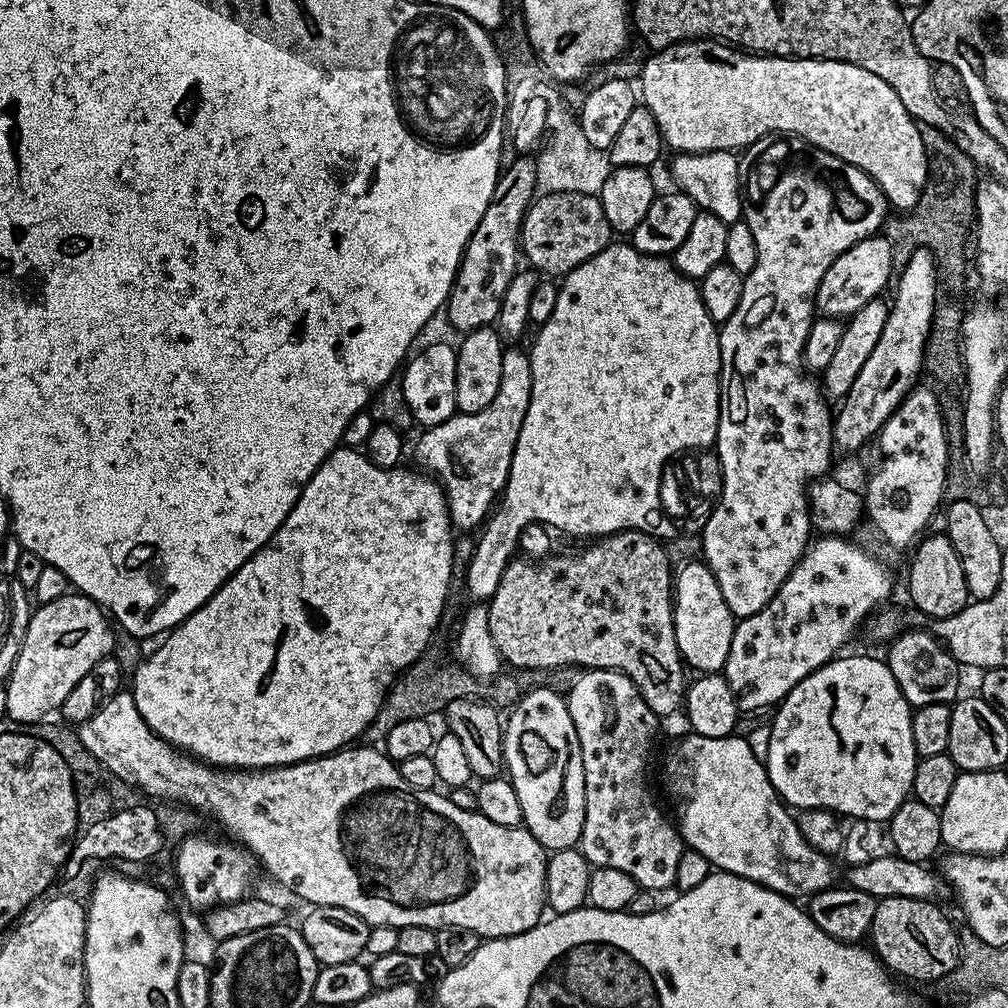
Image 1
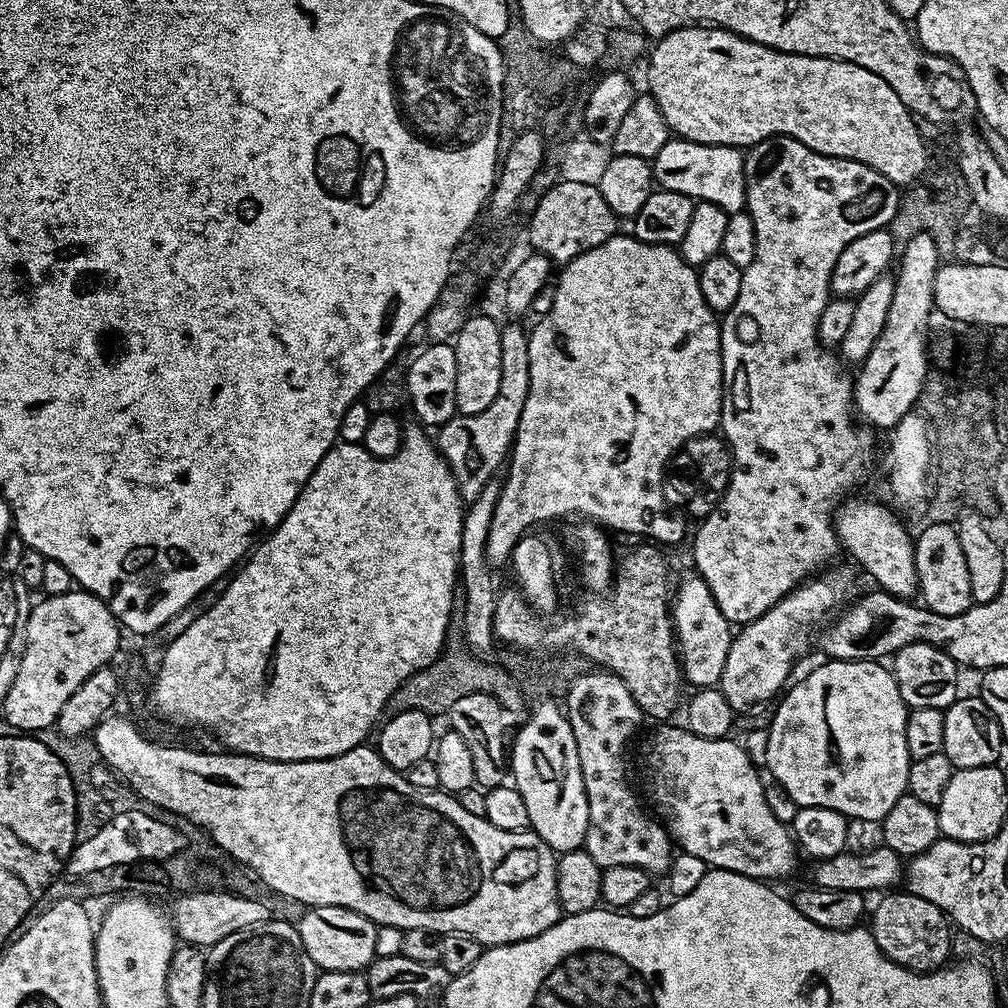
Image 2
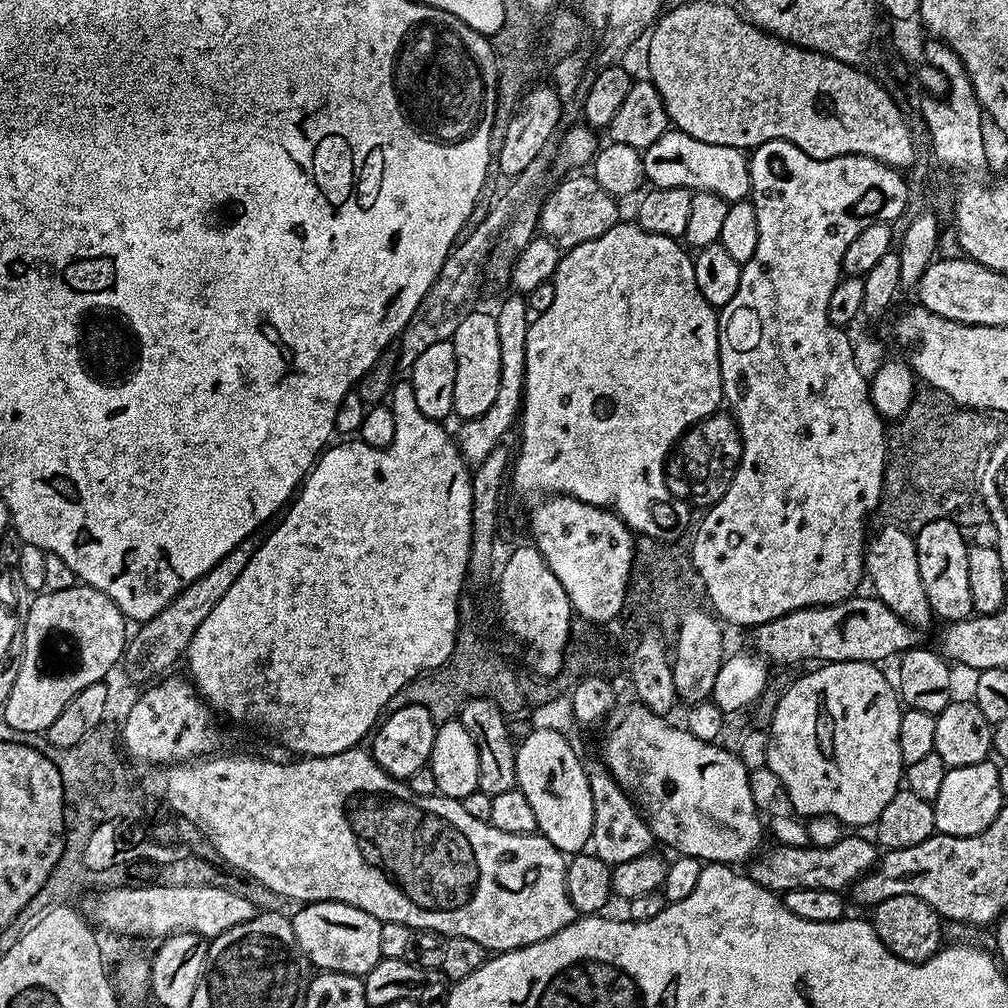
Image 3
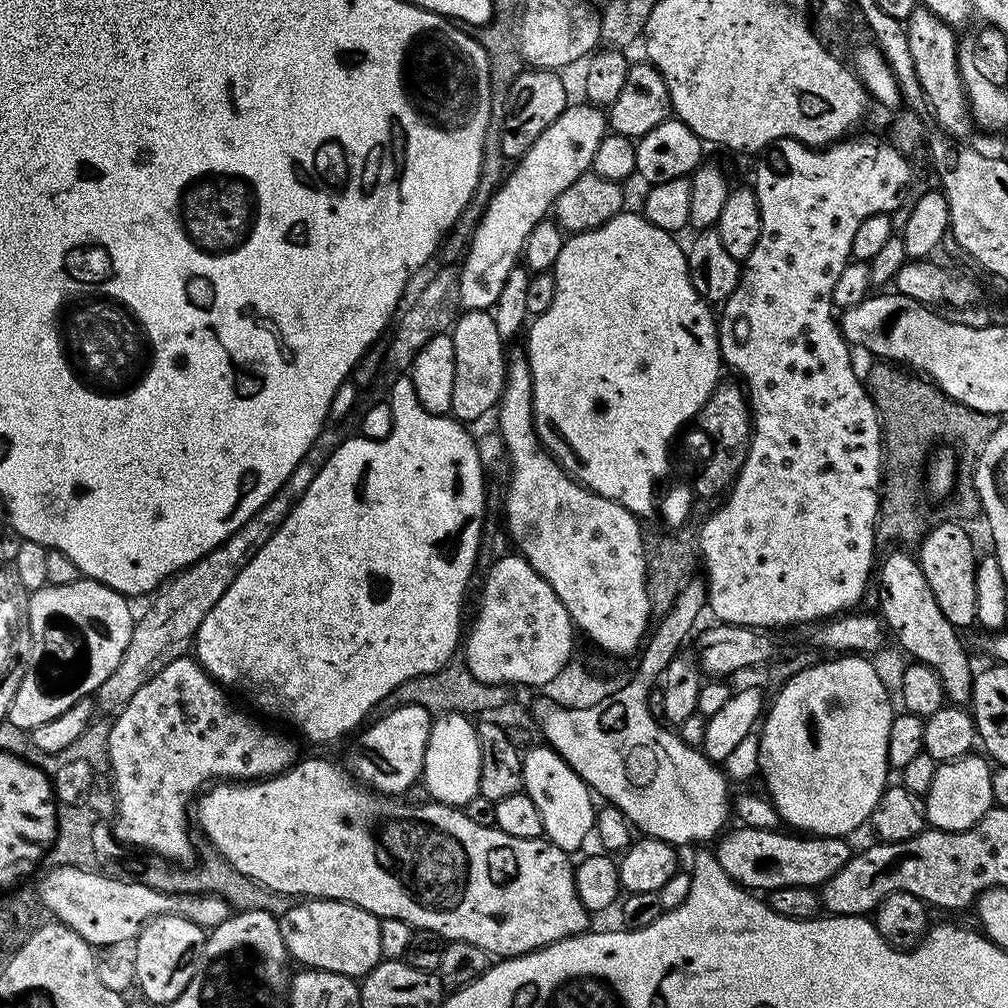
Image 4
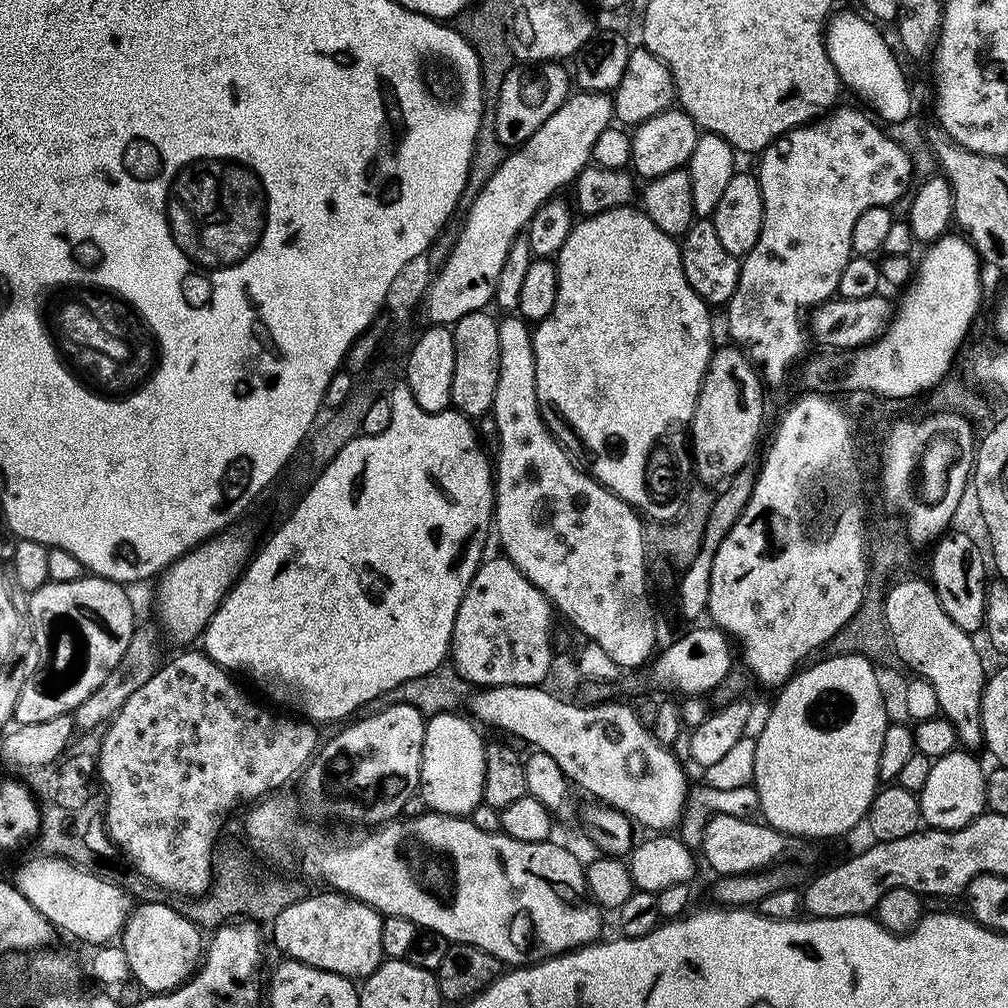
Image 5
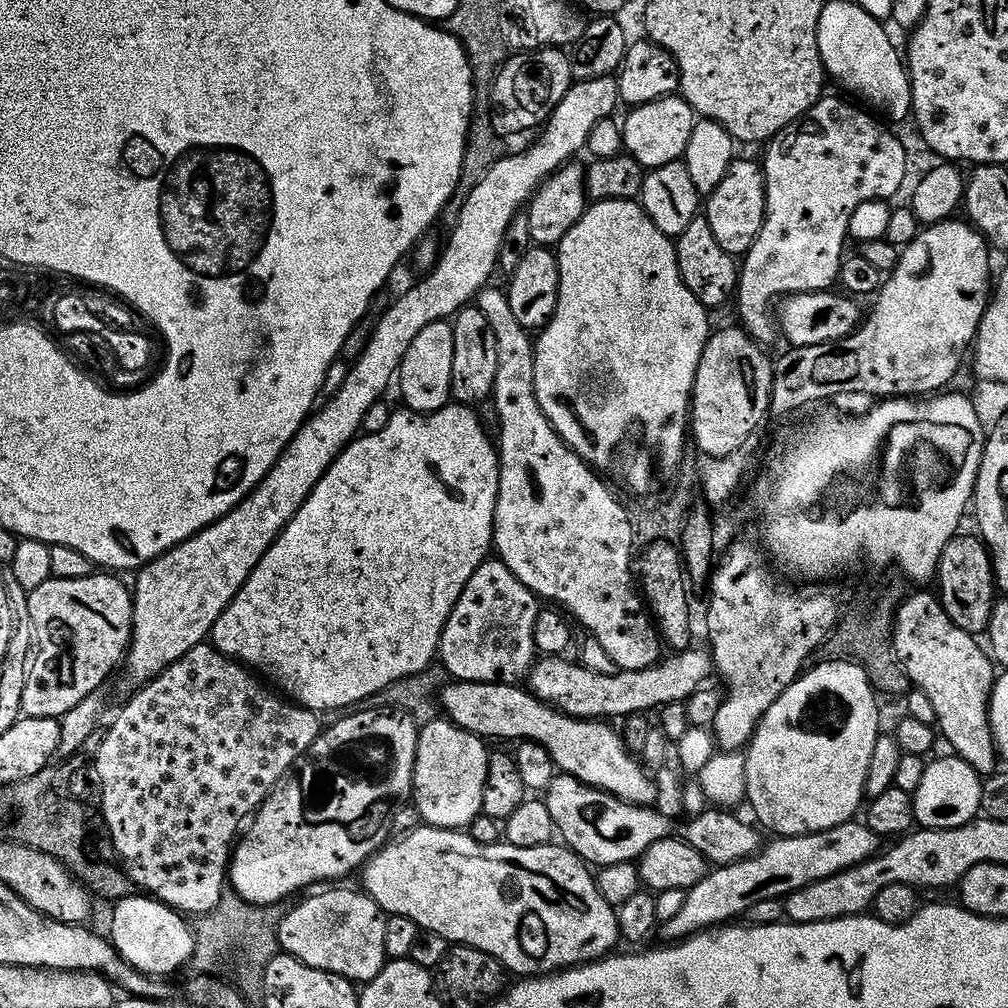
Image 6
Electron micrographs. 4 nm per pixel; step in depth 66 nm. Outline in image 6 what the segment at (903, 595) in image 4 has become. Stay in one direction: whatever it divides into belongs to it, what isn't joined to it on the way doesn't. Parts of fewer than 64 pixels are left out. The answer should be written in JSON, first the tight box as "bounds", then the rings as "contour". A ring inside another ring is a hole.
{"bounds":[892,591,998,774],"contour":[[[913,591],[897,606],[892,626],[892,648],[901,667],[918,691],[926,694],[926,698],[930,698],[936,715],[935,727],[943,739],[944,736],[948,739],[948,744],[952,747],[949,749],[955,755],[962,757],[975,772],[987,774],[997,771],[998,768],[996,742],[992,737],[992,726],[988,721],[988,699],[998,672],[985,645],[981,641],[979,644],[976,640],[979,639],[973,633],[962,630],[952,621],[933,593],[931,596],[928,592],[914,593]]]}

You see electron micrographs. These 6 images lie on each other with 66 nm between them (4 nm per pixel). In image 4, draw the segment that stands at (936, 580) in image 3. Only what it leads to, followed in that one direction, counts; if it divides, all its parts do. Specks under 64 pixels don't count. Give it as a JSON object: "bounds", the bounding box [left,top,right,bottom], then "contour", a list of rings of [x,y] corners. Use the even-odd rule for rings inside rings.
{"bounds":[918,523,978,630],"contour":[[[934,523],[925,531],[918,545],[918,563],[926,582],[934,593],[938,610],[957,630],[973,627],[978,614],[978,590],[976,589],[976,561],[978,551],[972,545],[972,536],[960,524]]]}

